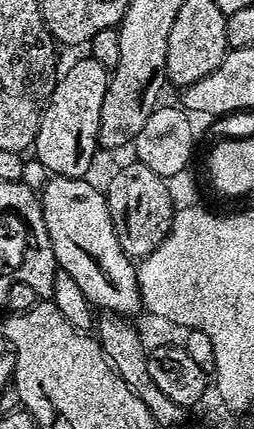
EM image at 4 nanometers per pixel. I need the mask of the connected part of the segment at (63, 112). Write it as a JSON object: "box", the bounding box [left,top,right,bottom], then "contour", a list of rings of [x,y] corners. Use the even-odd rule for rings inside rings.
{"box":[32,56,107,178],"contour":[[[89,56],[72,63],[66,75],[55,81],[32,147],[33,157],[51,175],[85,178],[91,173],[89,170],[94,162],[94,153],[100,147],[100,104],[104,104],[107,85],[107,67]]]}

